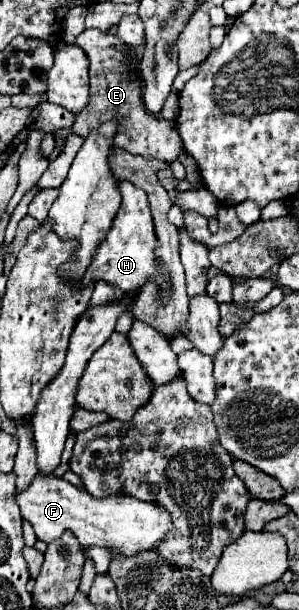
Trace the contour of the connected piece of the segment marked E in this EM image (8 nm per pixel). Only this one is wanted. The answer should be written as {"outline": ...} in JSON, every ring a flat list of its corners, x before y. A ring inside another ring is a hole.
{"outline":[[86,29,80,33,76,45,82,47,90,59,90,101,86,109,76,115,72,133,86,139,92,129,100,127,102,123,110,119,122,119,122,129,114,139,118,147,132,155,152,157,168,163,174,161,184,151,180,133,174,123,146,113,142,99,142,79,138,73,132,73,134,61,130,59,130,47,126,47,124,41,120,41,116,35,98,29]]}

